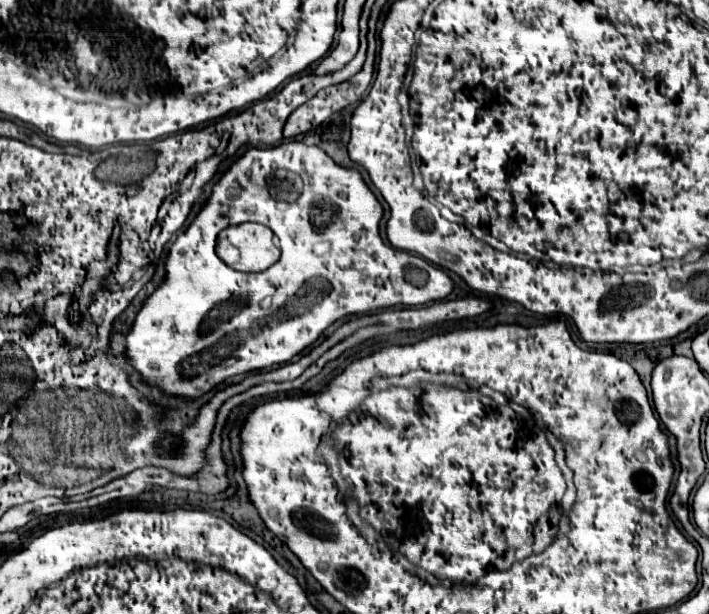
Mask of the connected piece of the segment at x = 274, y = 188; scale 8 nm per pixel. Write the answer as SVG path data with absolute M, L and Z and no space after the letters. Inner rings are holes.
M288 141L288 143L280 143L278 147L270 147L270 149L248 149L220 179L220 183L214 187L210 199L206 201L206 205L200 209L200 213L196 215L196 219L192 221L192 225L182 233L176 235L168 259L166 259L166 281L146 299L146 303L142 305L128 337L126 337L126 347L128 347L128 357L130 363L154 385L158 385L160 389L164 389L170 395L184 395L184 397L200 397L202 393L210 391L212 387L220 385L224 379L252 371L252 369L270 369L272 365L280 365L290 361L296 353L300 353L306 345L312 345L320 333L330 327L336 319L348 317L348 315L364 315L364 313L374 313L378 309L386 309L386 307L394 307L394 305L406 305L406 307L420 307L424 303L432 303L438 299L444 299L450 291L452 291L452 281L450 277L436 265L428 263L426 259L418 257L418 255L410 255L406 251L394 249L390 245L386 245L382 241L382 237L378 235L378 225L380 225L380 217L382 217L382 205L378 203L378 199L374 197L374 193L368 189L368 185L364 183L364 179L360 177L358 171L354 169L344 169L340 165L336 165L320 147L308 147L304 143L298 141ZM266 173L270 173L272 177L268 179ZM288 173L298 173L296 179L288 179ZM250 219L262 219L262 225L270 227L274 231L274 235L280 241L280 251L282 257L266 271L260 273L240 273L232 267L228 267L224 261L218 259L214 245L216 245L216 237L218 233L232 225L250 221Z

